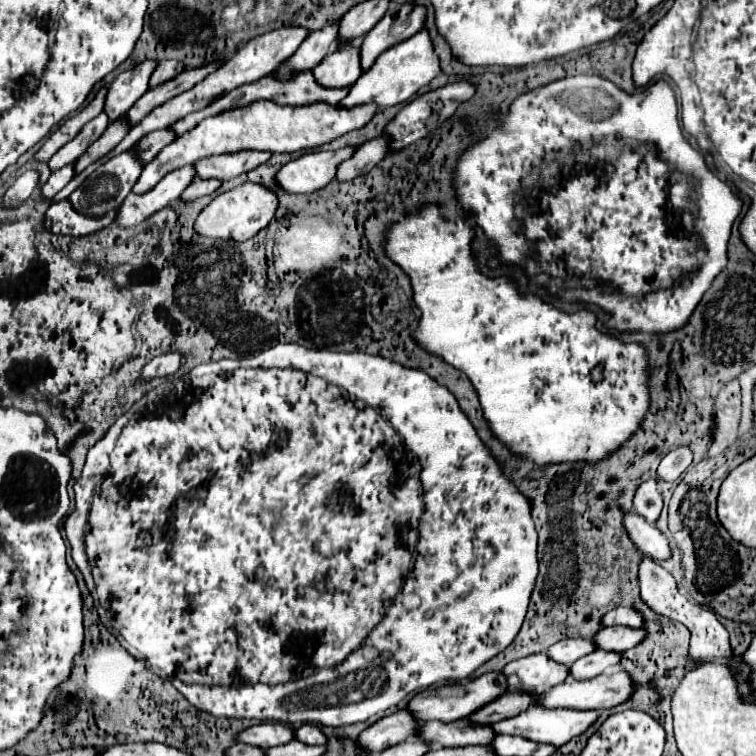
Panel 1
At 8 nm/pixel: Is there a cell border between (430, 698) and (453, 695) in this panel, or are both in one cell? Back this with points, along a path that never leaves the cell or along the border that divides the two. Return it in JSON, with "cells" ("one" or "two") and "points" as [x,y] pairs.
{"cells":"one","points":[[444,705]]}

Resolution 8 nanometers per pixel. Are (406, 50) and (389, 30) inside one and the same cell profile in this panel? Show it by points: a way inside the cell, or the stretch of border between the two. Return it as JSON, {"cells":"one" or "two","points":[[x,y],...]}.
{"cells":"two","points":[[370,69],[381,53],[390,49],[393,45],[397,45],[397,43],[401,43],[401,41],[416,35],[424,28]]}

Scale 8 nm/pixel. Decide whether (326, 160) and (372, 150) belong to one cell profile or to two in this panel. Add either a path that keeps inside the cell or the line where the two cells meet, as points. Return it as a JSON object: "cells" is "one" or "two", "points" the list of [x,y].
{"cells":"two","points":[[334,180],[338,164],[341,164],[342,162],[345,162],[347,159],[349,159],[349,157],[353,155],[357,148]]}

